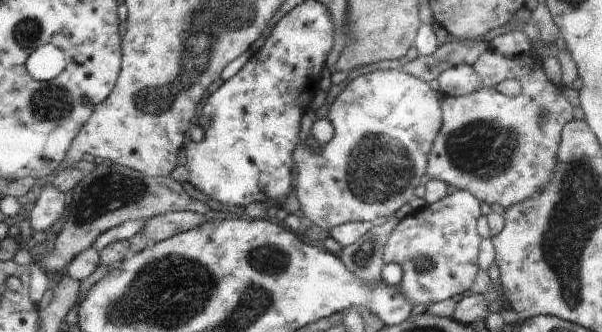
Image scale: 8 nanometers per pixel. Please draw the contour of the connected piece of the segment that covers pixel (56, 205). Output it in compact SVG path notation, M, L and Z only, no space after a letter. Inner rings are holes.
M51 180L44 181L36 190L37 201L33 204L28 217L33 231L44 232L59 219L70 195L59 191L52 185Z

